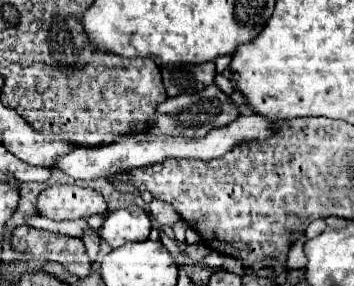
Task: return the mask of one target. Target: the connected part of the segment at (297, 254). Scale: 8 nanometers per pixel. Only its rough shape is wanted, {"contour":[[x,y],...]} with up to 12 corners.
{"contour":[[303,234],[290,248],[288,268],[300,270],[306,264]]}

